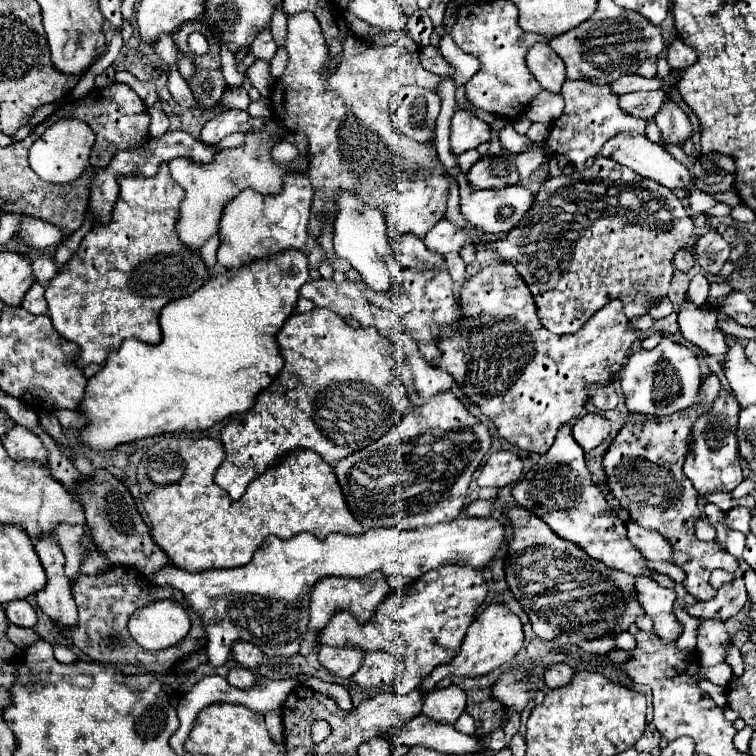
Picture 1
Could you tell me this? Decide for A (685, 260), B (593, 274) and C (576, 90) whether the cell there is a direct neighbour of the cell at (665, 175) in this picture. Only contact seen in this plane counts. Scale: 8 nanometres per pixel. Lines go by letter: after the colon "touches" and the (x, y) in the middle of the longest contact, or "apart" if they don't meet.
A: apart
B: touches (636, 172)
C: touches (619, 134)

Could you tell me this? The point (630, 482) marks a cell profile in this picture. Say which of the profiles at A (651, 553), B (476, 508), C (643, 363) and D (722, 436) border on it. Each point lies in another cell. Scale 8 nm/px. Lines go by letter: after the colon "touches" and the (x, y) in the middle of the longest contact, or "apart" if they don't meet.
A: touches (656, 531)
B: apart
C: touches (658, 415)
D: touches (691, 444)

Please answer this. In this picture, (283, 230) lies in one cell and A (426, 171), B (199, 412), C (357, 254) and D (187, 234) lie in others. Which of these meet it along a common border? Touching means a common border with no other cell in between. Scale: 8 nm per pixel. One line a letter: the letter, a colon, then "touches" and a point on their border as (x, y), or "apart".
A: touches (311, 203)
B: touches (262, 258)
C: apart
D: touches (253, 190)

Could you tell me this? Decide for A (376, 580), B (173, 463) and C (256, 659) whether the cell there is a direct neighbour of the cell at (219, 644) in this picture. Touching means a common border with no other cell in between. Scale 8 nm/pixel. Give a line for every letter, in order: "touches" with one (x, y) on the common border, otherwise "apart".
A: touches (337, 576)
B: touches (260, 545)
C: touches (249, 642)

